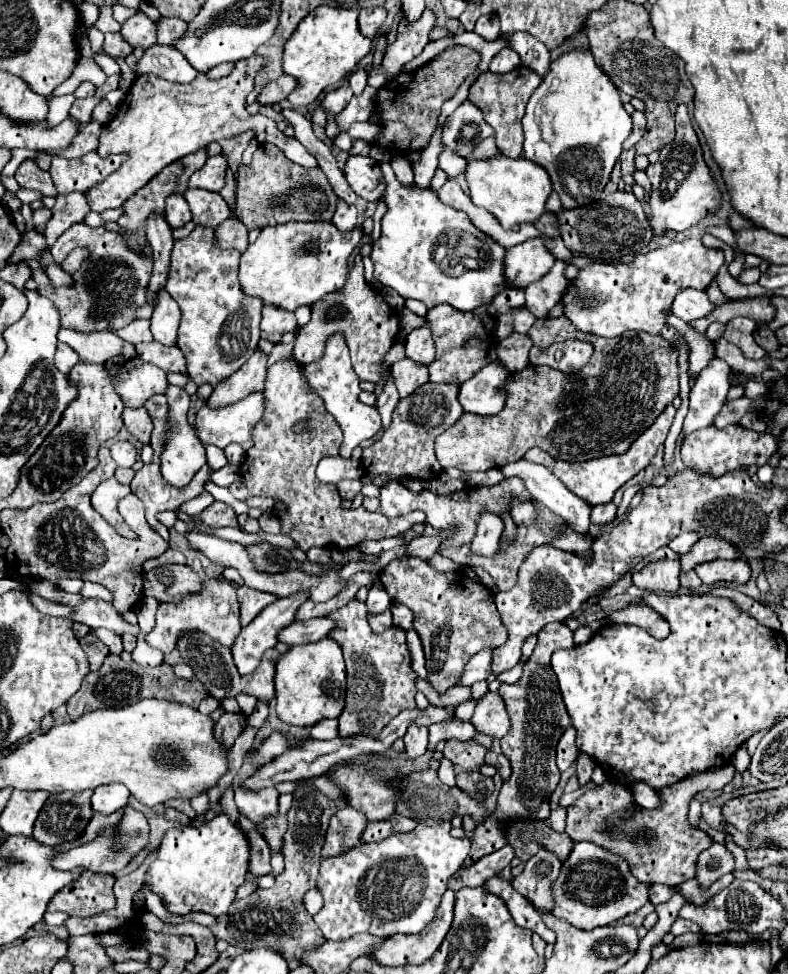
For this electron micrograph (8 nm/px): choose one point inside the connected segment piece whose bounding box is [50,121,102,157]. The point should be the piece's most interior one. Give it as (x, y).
(87, 139)

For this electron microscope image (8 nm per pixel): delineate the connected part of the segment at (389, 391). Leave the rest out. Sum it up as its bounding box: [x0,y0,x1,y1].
[376,369,398,427]

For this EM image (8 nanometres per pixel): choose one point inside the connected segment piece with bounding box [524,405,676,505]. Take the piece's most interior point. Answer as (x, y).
(596, 480)

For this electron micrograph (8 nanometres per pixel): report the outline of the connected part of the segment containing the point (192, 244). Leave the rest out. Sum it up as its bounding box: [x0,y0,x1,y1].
[166,227,264,387]

